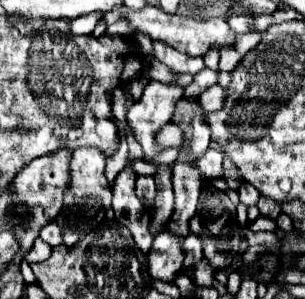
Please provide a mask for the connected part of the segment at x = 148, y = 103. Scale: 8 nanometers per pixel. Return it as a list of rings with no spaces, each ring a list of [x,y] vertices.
[[[151,82],[143,90],[141,100],[135,102],[127,112],[127,122],[133,126],[135,138],[143,146],[145,160],[151,160],[159,154],[155,134],[169,122],[175,104],[181,98],[183,98],[183,86]]]

